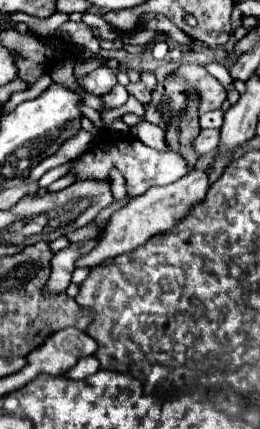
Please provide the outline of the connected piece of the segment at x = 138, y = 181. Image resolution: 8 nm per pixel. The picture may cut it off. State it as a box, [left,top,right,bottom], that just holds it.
[71,137,189,197]

